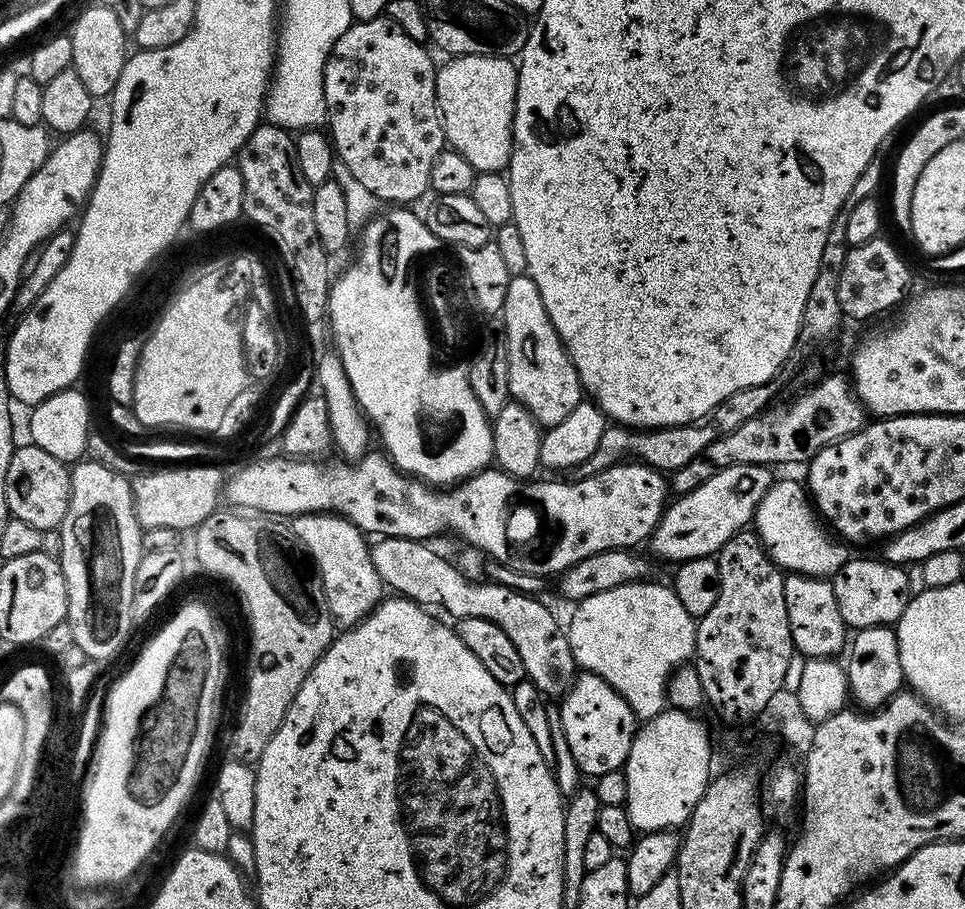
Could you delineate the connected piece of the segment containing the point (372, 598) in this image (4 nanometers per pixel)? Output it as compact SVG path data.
M326 512L295 517L290 527L316 566L326 594L326 606L337 629L353 628L379 608L386 596L386 585L378 578L378 570L374 570L369 541L364 541L365 533L344 517Z

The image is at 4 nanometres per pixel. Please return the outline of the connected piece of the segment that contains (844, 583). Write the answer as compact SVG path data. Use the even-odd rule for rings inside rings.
M850 558L831 577L834 599L849 629L886 628L895 626L902 618L910 599L908 576L899 564L890 564L883 558L856 560Z

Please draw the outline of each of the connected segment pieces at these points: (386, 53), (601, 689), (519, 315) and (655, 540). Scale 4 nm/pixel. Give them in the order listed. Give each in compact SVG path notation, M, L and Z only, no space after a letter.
M385 14L373 20L353 22L346 30L346 34L342 34L342 38L338 38L334 42L324 67L324 97L328 107L326 128L330 133L335 159L344 164L346 170L350 170L350 174L354 174L354 178L358 178L358 182L362 182L362 186L366 186L366 190L370 190L370 194L376 196L377 201L389 200L389 205L392 206L411 205L411 200L416 200L423 192L429 191L430 166L434 166L434 158L438 158L438 154L443 152L446 147L444 123L440 121L440 107L436 101L436 70L438 64L437 61L432 61L431 54L424 47L425 45L421 41L410 38L410 34L406 34L406 30L402 30L402 26L398 26L398 22L394 22Z
M581 671L564 693L558 707L570 754L574 754L574 762L578 762L581 774L595 778L610 774L610 770L623 769L636 737L638 721L626 698L622 698L622 694L618 694L610 682L592 672Z
M527 274L509 276L502 319L502 346L508 351L509 397L526 406L541 429L558 426L585 399L586 393L574 362L558 338L558 330L554 330L554 322L550 322L550 314L546 314L546 306L542 306L542 294L538 294L538 286Z
M735 464L717 469L702 484L697 483L679 495L682 497L676 502L671 501L665 507L659 523L649 536L649 553L673 564L698 557L713 557L734 534L743 531L753 521L757 506L774 482L771 472L767 465L762 464Z

